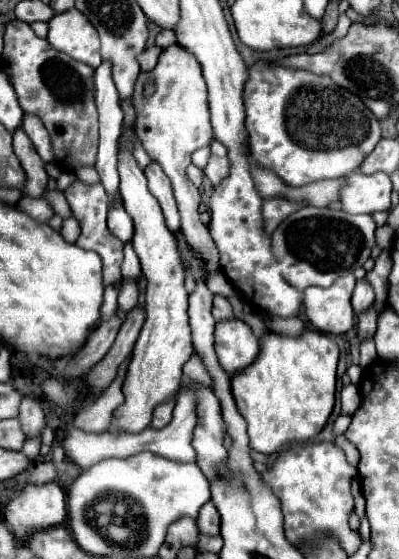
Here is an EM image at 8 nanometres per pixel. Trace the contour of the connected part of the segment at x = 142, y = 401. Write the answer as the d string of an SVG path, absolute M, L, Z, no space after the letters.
M129 149L119 153L119 175L121 175L121 197L125 211L131 215L135 225L133 247L141 259L143 275L147 277L147 293L145 293L145 309L147 321L139 333L139 339L133 347L131 361L127 365L127 373L123 379L123 405L117 407L113 417L113 431L139 433L151 425L153 411L157 405L171 401L181 387L181 367L193 355L191 343L191 327L187 315L187 291L183 285L183 265L177 251L177 239L167 229L163 221L163 213L159 203L147 189L147 179Z

